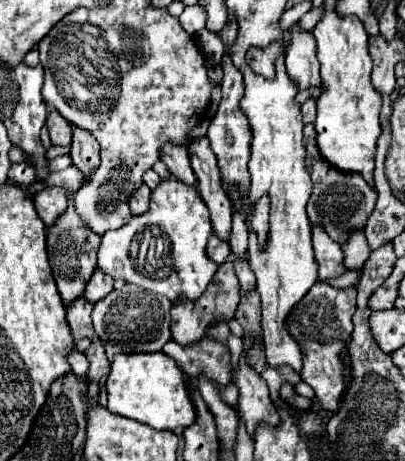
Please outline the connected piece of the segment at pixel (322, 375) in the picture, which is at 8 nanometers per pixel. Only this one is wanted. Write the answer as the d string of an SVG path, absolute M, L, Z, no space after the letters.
M318 281L288 313L286 329L296 339L300 349L304 351L300 377L316 391L316 401L328 409L338 411L338 399L344 389L342 377L342 361L340 347L350 341L352 333L352 313L356 309L356 285L348 289L336 289L322 281Z

